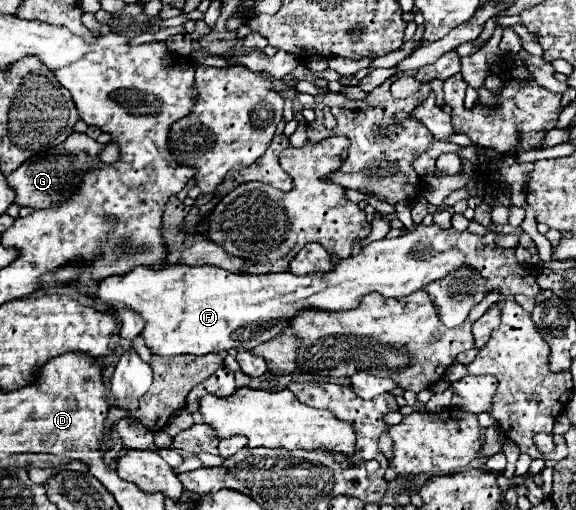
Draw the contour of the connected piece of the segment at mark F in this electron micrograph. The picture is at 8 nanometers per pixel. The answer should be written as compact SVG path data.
M436 224L432 226L416 226L408 230L408 234L398 238L384 238L378 242L368 244L362 248L358 256L350 256L346 260L340 260L332 272L328 274L308 274L308 276L296 276L292 272L280 272L280 274L244 274L244 272L228 272L216 266L186 266L186 264L172 264L166 268L146 268L138 266L128 274L122 276L108 276L106 280L98 282L98 290L94 296L88 296L88 300L96 306L114 308L114 304L128 306L130 310L138 312L146 320L146 328L142 330L140 338L144 338L146 346L152 354L160 356L174 356L174 354L208 354L208 352L222 352L222 350L252 350L254 346L278 336L288 320L304 308L318 308L318 310L350 310L354 308L362 296L370 292L378 292L386 298L402 298L410 292L420 290L422 286L444 278L448 272L460 268L462 264L468 264L476 268L488 282L486 290L500 290L504 296L514 294L526 294L536 296L542 288L536 282L538 268L536 266L524 266L518 264L514 258L514 248L500 248L496 246L496 234L488 232L484 238L470 234L468 230L456 232L440 230Z

